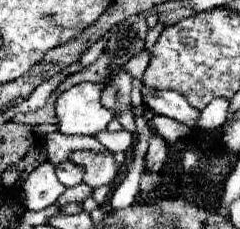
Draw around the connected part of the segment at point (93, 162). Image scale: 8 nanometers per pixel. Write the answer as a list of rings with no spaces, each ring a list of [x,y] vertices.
[[[77,152],[77,154],[69,154],[69,162],[85,170],[85,184],[89,184],[91,188],[109,184],[119,172],[113,152],[105,152],[105,154]]]

